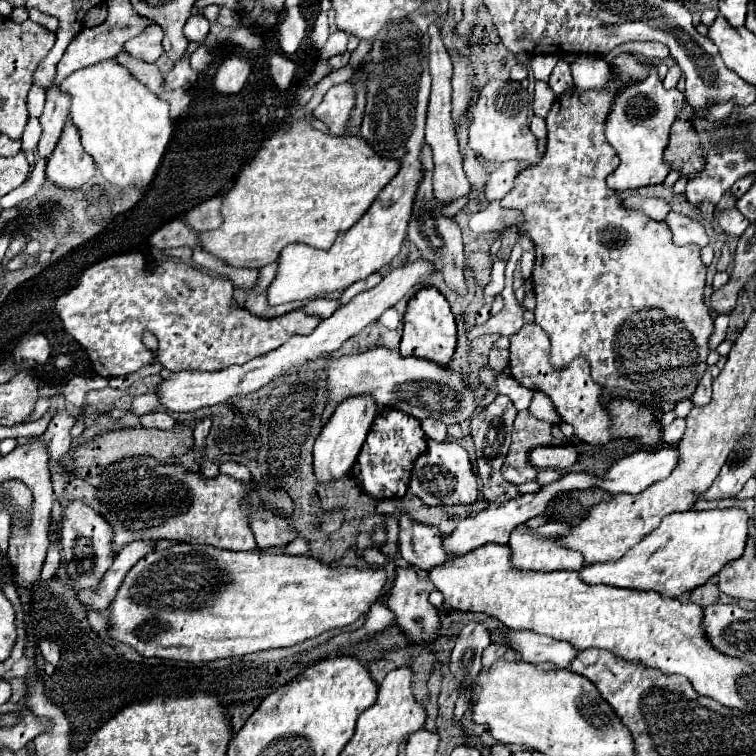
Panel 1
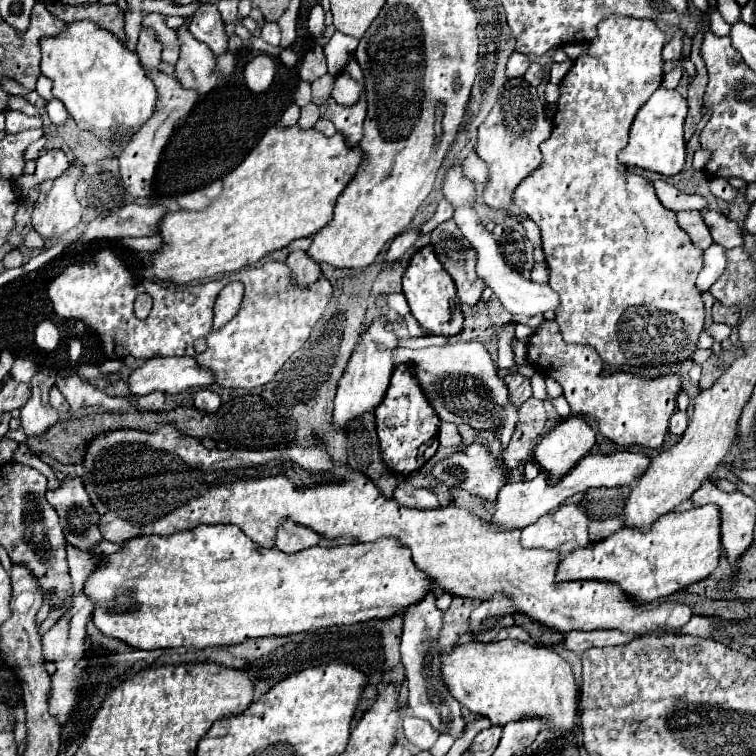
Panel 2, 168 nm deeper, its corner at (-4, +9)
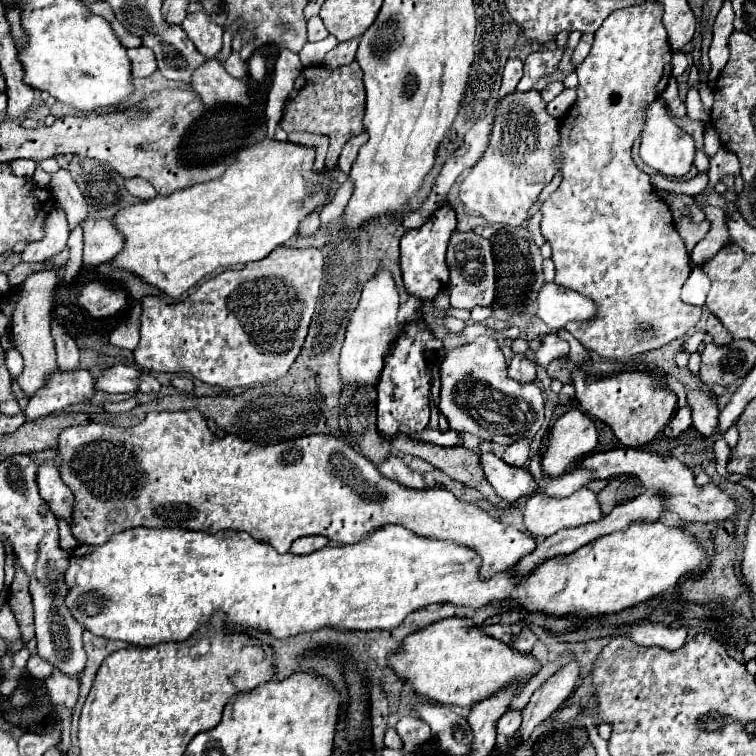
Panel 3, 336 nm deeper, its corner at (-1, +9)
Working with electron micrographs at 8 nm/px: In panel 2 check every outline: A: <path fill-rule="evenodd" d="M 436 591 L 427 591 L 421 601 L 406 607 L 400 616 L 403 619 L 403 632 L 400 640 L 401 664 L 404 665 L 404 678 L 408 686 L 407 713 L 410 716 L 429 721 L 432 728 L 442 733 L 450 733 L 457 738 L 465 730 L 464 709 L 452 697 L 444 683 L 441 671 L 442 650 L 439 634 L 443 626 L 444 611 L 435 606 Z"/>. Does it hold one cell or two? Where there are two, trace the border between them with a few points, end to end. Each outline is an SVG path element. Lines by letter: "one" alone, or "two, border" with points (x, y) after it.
A: one

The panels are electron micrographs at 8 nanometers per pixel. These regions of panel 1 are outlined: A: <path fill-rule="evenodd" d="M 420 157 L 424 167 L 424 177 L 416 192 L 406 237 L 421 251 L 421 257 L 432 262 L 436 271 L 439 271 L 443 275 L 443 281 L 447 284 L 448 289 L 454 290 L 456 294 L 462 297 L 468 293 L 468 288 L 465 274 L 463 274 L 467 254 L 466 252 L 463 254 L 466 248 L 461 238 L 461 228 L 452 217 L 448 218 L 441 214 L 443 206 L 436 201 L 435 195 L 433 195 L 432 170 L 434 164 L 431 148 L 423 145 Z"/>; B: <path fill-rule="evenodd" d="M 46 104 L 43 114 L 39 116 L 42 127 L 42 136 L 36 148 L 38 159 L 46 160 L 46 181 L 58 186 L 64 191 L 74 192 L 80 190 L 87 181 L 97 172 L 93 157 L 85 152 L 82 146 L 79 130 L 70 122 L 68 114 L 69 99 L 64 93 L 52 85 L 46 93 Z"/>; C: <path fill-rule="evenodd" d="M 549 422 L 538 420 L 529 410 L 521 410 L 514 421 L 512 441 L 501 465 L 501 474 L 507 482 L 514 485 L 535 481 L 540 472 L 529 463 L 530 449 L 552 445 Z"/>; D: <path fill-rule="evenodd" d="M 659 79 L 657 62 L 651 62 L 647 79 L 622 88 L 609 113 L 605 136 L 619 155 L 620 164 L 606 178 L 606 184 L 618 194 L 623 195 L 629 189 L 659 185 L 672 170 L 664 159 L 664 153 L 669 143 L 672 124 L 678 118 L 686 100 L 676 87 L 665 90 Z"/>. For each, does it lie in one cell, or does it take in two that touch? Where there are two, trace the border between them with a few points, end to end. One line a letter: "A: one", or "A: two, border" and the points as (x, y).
A: one
B: two, border (69, 121), (64, 125), (57, 144), (47, 161)
C: one
D: one

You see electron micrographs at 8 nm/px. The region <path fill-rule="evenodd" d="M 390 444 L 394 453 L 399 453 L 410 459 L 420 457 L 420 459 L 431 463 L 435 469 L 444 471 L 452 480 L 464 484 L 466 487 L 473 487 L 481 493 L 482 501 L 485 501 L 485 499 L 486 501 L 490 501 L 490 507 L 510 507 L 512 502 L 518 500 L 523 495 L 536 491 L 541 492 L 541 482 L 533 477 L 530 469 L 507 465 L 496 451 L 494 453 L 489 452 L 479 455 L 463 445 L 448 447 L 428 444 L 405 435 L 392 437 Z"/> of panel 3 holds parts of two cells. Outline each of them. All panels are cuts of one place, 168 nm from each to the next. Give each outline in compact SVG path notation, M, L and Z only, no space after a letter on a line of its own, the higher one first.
M397 435L390 439L391 447L393 448L394 453L399 453L404 455L406 458L420 457L424 461L431 463L435 469L440 469L444 471L446 475L452 478L461 484L464 484L466 487L474 488L479 493L481 493L482 501L490 501L490 507L510 507L511 502L505 501L503 497L499 497L497 493L494 492L492 486L489 485L488 479L486 479L484 470L481 468L481 455L475 453L473 450L470 450L463 445L461 446L441 446L437 444L428 444L419 440L414 440L410 436Z
M496 451L482 453L481 468L494 492L505 501L512 503L528 493L541 492L541 482L530 469L507 465Z

